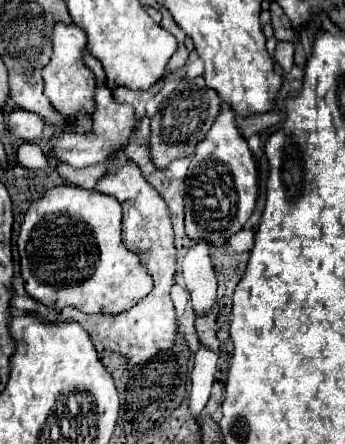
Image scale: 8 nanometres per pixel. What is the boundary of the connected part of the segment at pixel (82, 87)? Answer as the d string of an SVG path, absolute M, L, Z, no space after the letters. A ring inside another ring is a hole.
M57 24L53 28L53 56L51 62L43 68L45 80L45 96L51 100L55 110L65 114L67 118L75 118L79 110L93 112L93 90L95 90L95 74L81 62L81 50L87 44L85 30L71 24Z

